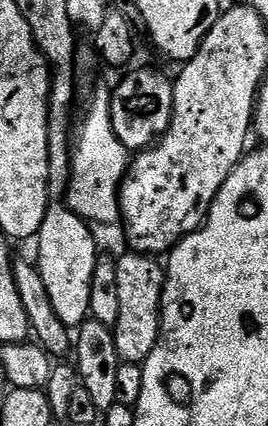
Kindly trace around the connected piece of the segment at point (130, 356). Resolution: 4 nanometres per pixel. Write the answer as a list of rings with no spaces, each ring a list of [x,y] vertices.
[[[129,250],[116,257],[115,279],[119,282],[119,322],[114,326],[115,350],[126,364],[144,365],[155,350],[161,333],[161,295],[165,289],[165,268],[162,261],[149,254]]]

